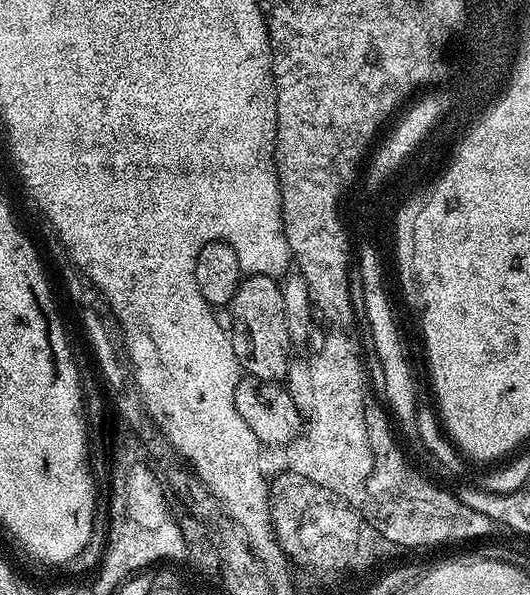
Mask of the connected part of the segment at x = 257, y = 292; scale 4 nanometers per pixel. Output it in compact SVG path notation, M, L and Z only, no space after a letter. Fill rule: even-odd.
M247 275L228 307L233 313L232 339L239 367L258 380L283 381L290 372L288 368L292 345L285 322L284 298L279 281L273 276Z

